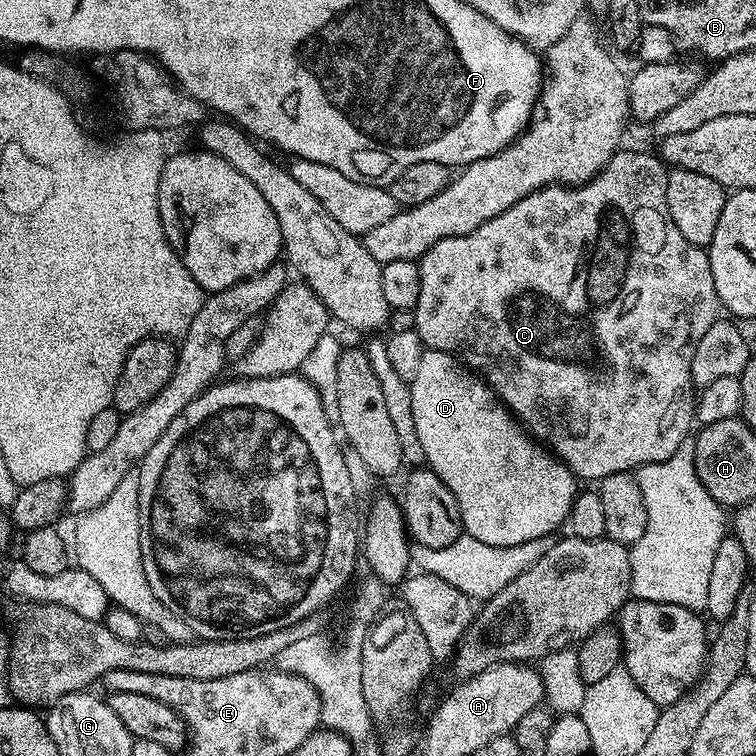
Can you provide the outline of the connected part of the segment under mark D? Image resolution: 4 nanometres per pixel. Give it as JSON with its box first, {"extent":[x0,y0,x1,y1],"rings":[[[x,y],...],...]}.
{"extent":[410,348,578,548],"rings":[[[430,348],[422,354],[418,375],[410,383],[414,430],[418,430],[418,439],[422,441],[424,464],[454,494],[467,535],[486,546],[509,548],[552,536],[555,528],[567,521],[578,491],[578,477],[525,431],[492,387],[468,365],[448,352]]]}

